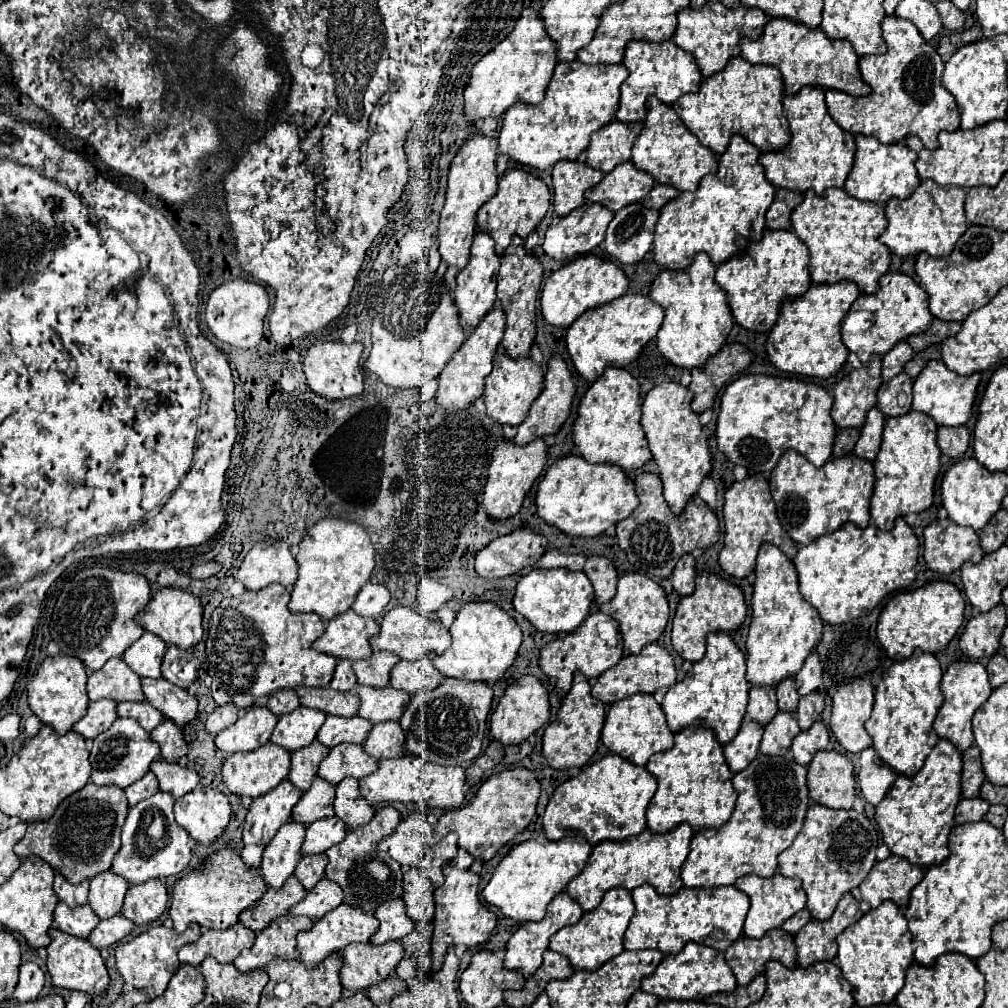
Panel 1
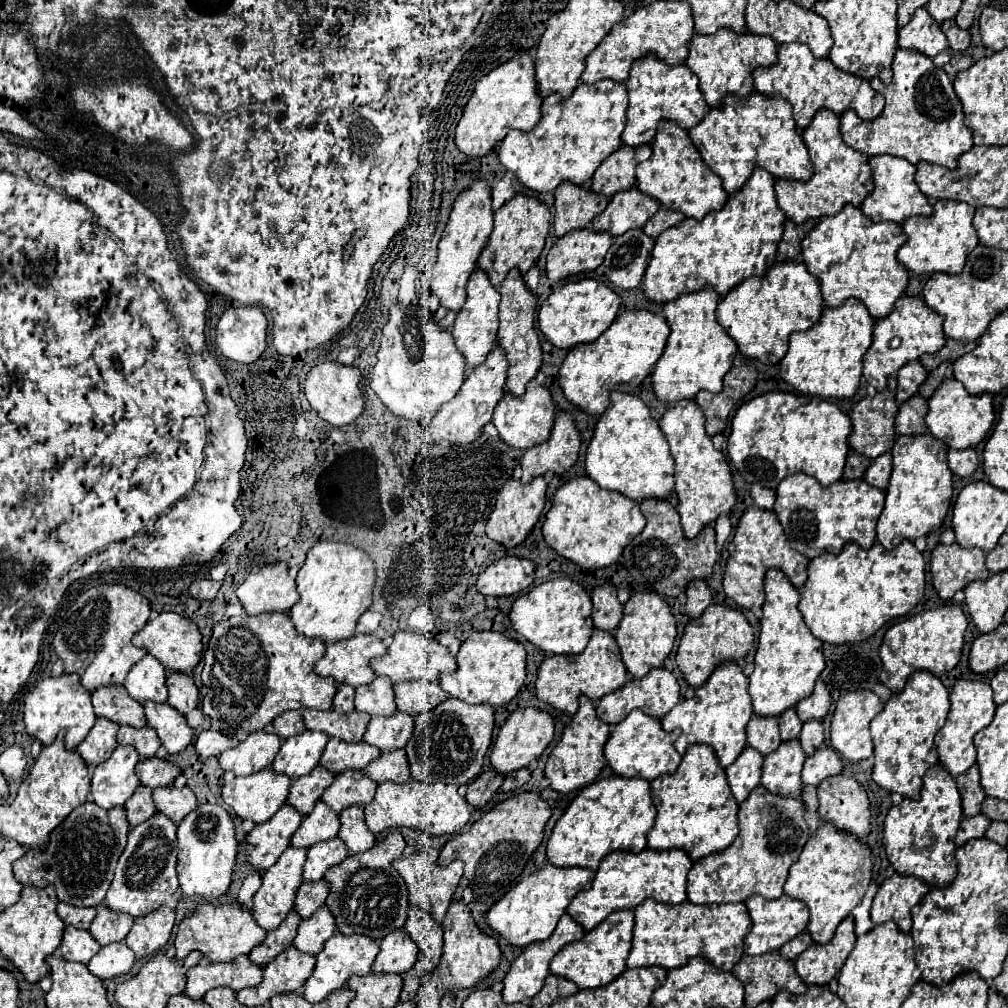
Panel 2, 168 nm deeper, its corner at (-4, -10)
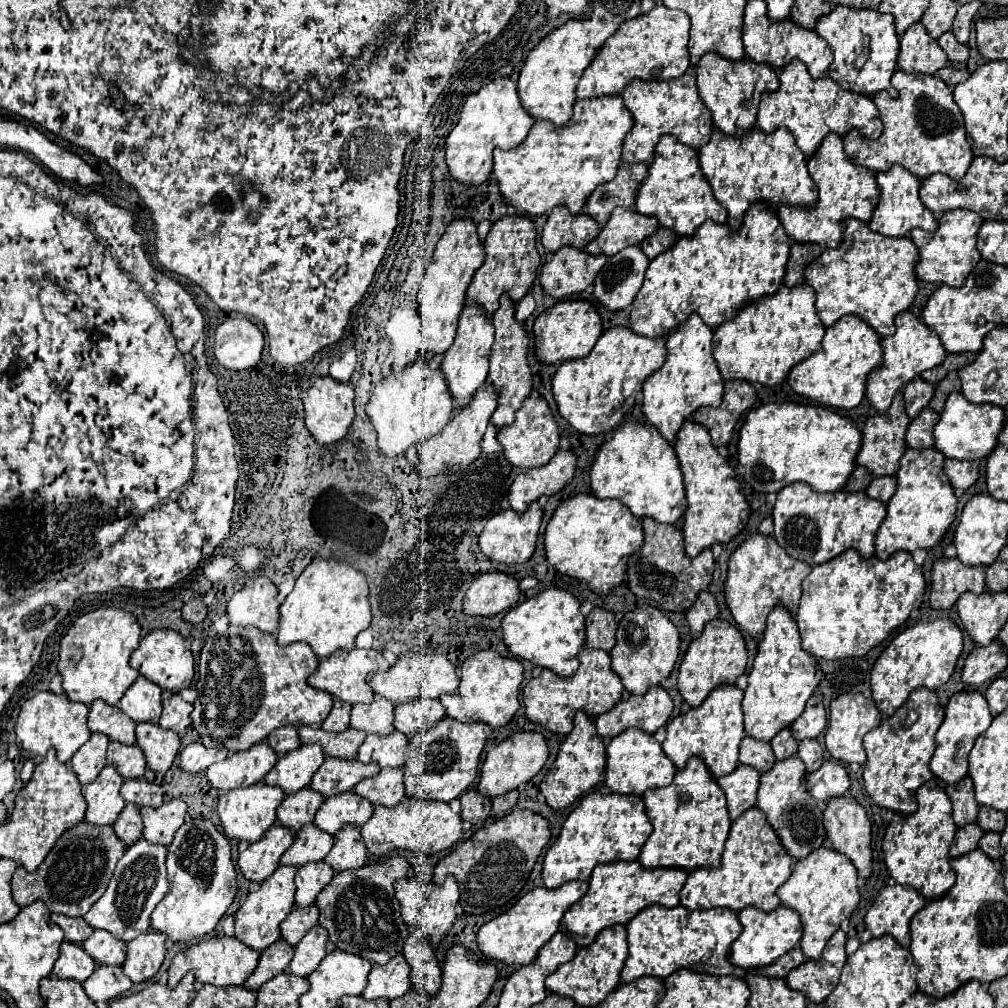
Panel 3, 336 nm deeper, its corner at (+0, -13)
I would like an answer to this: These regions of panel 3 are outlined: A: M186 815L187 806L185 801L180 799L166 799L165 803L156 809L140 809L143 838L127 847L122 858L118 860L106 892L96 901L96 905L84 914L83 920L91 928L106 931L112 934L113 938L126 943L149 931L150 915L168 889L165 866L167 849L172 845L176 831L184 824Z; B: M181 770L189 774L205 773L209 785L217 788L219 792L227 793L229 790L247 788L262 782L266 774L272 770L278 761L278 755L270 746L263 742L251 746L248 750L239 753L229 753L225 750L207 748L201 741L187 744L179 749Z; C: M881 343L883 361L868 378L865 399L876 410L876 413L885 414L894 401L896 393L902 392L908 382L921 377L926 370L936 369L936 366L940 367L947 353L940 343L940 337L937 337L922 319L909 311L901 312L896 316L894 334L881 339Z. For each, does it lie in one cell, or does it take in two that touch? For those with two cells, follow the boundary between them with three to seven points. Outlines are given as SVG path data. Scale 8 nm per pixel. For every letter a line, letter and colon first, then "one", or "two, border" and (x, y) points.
A: two, border (143, 836), (152, 844), (160, 844), (166, 849)
B: two, border (229, 753), (223, 759), (212, 763), (205, 770), (205, 773)
C: one

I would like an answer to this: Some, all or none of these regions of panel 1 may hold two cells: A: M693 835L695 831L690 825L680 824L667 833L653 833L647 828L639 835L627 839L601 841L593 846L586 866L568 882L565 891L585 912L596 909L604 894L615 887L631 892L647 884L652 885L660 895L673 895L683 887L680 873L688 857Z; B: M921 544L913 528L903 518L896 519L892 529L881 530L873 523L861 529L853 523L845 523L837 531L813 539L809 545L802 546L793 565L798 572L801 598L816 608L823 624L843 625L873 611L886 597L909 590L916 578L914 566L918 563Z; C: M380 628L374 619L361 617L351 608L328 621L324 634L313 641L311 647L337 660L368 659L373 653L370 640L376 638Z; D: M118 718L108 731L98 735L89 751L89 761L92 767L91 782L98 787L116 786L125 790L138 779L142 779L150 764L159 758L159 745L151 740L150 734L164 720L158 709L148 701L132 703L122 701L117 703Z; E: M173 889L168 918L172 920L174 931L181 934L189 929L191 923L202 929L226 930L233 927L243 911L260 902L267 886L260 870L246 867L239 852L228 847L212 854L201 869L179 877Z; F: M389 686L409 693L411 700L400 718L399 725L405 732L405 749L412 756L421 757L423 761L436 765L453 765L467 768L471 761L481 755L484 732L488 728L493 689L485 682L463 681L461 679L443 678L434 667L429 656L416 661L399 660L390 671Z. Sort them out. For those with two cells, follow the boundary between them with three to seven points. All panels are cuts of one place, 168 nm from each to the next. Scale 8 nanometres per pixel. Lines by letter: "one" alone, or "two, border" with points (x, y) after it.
A: one
B: one
C: one
D: two, border (119, 718), (134, 718), (148, 733)
E: one
F: two, border (443, 678), (438, 686), (429, 690), (415, 692), (411, 696)

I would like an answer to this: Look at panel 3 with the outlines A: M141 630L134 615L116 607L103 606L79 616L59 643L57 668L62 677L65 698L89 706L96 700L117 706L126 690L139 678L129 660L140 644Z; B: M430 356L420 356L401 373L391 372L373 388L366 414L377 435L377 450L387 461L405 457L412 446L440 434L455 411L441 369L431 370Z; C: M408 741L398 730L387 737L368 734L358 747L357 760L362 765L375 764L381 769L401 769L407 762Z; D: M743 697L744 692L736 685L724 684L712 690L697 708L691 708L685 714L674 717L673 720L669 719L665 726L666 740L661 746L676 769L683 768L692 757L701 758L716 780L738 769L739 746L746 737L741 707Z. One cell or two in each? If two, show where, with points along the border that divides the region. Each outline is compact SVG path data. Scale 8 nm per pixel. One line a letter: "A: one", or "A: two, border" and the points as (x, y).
A: one
B: one
C: one
D: one

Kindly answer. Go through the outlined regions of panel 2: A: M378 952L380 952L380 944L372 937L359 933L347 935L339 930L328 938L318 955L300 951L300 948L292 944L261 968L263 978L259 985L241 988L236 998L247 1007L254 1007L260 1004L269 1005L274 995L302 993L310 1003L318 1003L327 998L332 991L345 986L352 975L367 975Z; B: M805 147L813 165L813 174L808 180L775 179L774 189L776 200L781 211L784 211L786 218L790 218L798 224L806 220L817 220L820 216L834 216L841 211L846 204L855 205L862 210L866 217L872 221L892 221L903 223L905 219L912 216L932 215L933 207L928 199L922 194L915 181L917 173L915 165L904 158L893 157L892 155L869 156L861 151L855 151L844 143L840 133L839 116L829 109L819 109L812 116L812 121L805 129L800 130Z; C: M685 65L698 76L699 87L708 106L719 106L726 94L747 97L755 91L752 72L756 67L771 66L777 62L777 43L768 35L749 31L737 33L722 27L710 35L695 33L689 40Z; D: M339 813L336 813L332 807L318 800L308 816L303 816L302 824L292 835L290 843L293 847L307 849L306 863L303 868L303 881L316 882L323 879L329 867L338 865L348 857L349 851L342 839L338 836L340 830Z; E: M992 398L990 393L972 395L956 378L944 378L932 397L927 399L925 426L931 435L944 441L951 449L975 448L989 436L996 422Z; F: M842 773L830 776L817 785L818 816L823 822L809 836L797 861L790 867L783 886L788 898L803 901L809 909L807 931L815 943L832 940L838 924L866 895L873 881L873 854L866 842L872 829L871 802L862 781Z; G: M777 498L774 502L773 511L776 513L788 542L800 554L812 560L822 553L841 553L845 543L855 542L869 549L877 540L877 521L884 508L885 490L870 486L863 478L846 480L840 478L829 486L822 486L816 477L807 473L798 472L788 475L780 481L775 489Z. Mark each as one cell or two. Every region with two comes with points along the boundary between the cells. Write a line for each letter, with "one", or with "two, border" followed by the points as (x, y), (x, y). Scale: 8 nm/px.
A: two, border (316, 955), (314, 966), (303, 984), (302, 992)
B: two, border (869, 156), (867, 165), (871, 173), (872, 188), (859, 206)
C: one
D: two, border (336, 837), (315, 842), (307, 849)
E: one
F: two, border (823, 822), (825, 820), (830, 821), (838, 828), (851, 831), (865, 839)
G: one

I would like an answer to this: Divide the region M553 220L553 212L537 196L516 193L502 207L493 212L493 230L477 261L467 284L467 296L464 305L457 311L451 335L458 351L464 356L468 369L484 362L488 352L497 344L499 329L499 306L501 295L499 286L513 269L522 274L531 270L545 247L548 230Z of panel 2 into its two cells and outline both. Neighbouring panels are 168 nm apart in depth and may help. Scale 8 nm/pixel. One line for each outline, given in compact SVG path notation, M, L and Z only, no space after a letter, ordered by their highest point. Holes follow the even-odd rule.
M516 193L493 212L493 230L480 253L477 267L486 271L494 288L499 288L510 270L517 269L525 274L537 263L545 247L552 220L553 212L548 205L542 203L537 196L531 197L526 193Z
M480 267L475 268L468 279L466 300L463 307L457 311L451 330L456 348L464 356L468 369L477 367L481 362L484 362L488 352L497 344L500 300L499 290L494 288L486 271Z

